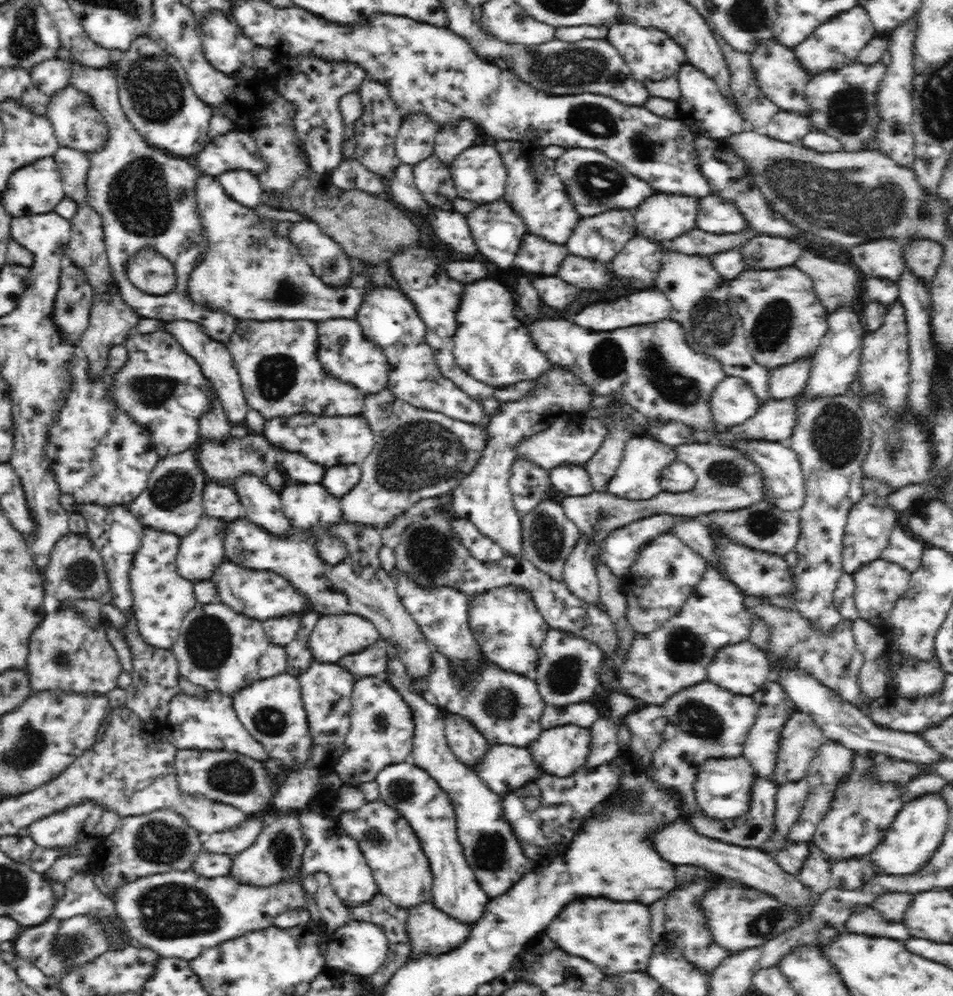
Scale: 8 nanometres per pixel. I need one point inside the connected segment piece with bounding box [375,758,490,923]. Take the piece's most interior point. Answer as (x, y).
(420, 799)

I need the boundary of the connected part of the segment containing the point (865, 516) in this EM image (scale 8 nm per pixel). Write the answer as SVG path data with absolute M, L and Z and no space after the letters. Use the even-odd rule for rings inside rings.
M864 478L864 493L862 500L858 502L849 514L845 530L845 543L842 551L844 570L848 573L856 573L866 564L880 559L882 551L888 546L890 535L897 524L896 513L887 506L885 495L892 490L880 487Z

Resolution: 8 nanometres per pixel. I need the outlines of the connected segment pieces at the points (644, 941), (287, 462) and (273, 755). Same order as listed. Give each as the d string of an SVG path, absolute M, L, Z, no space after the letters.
M579 893L563 905L547 930L550 939L554 940L562 951L589 960L600 967L606 976L610 976L631 971L647 971L654 946L650 937L651 918L649 908L642 904L611 900L604 896L581 896Z
M283 451L278 469L287 481L296 480L298 482L300 480L301 482L310 482L310 484L319 484L324 468L320 463L310 461L300 452Z
M282 672L276 676L263 677L232 695L238 718L248 732L264 745L269 759L274 759L284 768L306 760L310 739L307 738L306 711L302 707L300 685L296 675Z

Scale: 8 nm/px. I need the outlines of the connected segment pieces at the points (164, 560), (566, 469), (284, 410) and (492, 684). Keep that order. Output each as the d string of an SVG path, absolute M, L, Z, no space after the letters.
M143 527L142 542L131 554L126 571L130 591L130 614L142 640L159 649L169 649L178 640L183 618L197 602L190 581L177 571L181 536L152 527Z
M582 465L558 466L550 471L551 484L566 496L587 496L594 491L594 482Z
M240 320L240 330L233 336L233 339L227 343L230 352L234 355L234 360L243 384L243 393L247 403L255 410L259 410L264 419L270 416L292 416L298 413L310 413L318 416L348 416L355 413L361 413L364 408L365 394L355 384L350 384L348 380L343 380L341 376L337 376L336 372L329 372L329 368L324 365L324 361L320 359L320 329L317 327L317 321L310 320L269 320L269 321L249 321Z
M433 652L433 664L436 670L428 683L414 681L416 689L431 704L442 708L446 706L456 715L462 715L486 737L491 744L511 744L514 746L528 747L543 731L540 724L540 716L545 706L545 700L536 681L528 677L500 670L488 662L488 671L485 672L481 682L472 690L459 690L450 682L447 674L446 659Z

